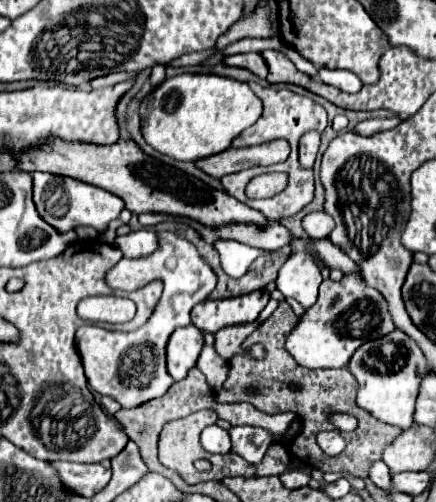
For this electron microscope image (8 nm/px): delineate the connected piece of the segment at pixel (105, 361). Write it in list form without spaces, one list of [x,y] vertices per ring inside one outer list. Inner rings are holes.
[[[174,233],[160,235],[160,249],[148,259],[120,259],[116,267],[106,274],[106,283],[112,289],[132,292],[150,281],[163,281],[163,291],[158,307],[152,317],[136,331],[120,333],[106,331],[102,327],[80,327],[76,331],[76,347],[84,365],[86,379],[94,391],[116,399],[122,407],[138,407],[144,401],[156,399],[168,391],[174,383],[166,375],[166,341],[177,327],[190,324],[190,311],[200,301],[206,301],[216,287],[216,275],[202,261],[196,247]],[[140,375],[158,375],[158,377],[140,377]]]

